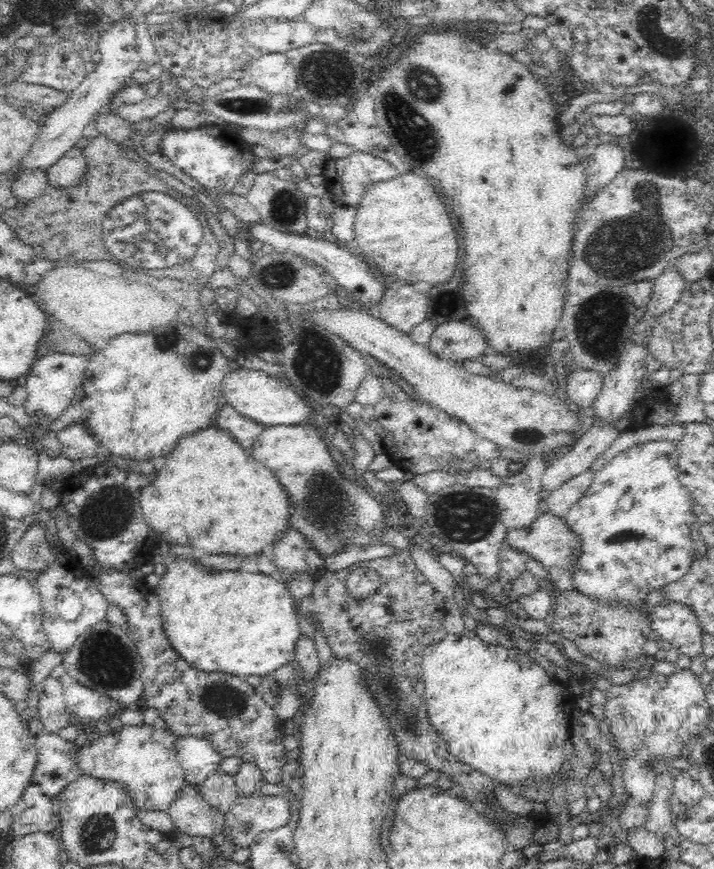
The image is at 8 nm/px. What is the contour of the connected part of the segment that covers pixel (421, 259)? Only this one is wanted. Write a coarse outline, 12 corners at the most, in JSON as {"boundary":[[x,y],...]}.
{"boundary":[[426,178],[366,186],[357,247],[414,284],[458,266],[452,220]]}

